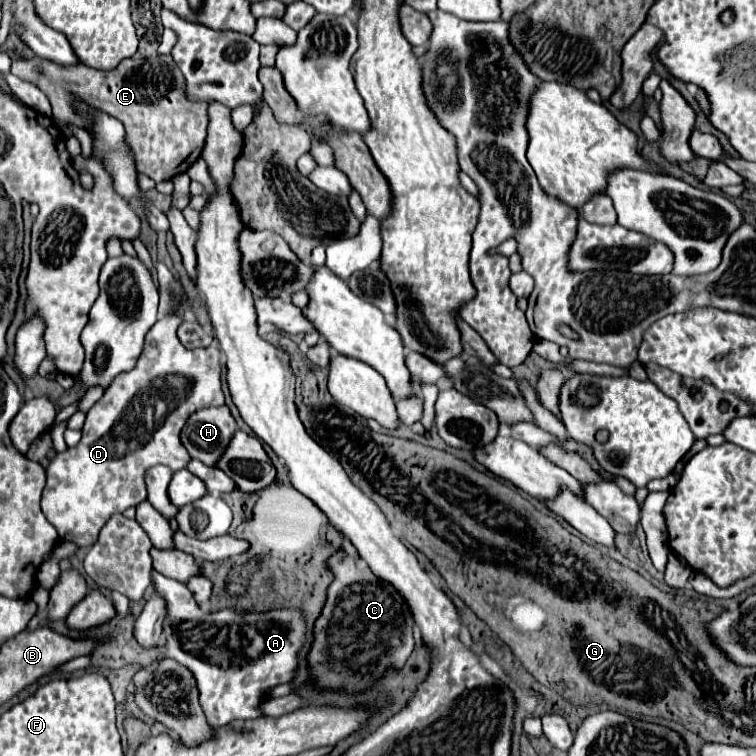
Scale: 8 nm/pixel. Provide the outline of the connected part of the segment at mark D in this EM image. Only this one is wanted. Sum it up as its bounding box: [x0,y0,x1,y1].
[41,312,223,546]

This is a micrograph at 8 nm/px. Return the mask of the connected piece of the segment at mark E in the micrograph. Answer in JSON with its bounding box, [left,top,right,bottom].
[7,50,209,184]

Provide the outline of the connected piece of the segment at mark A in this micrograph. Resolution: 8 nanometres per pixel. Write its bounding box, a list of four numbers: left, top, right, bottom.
[153,572,307,728]

